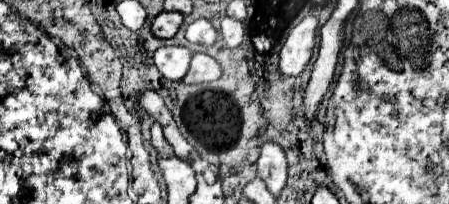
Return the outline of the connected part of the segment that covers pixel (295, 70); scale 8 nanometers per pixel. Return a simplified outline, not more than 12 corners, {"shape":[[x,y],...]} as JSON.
{"shape":[[317,17],[289,33],[279,73],[301,75],[313,55]]}

